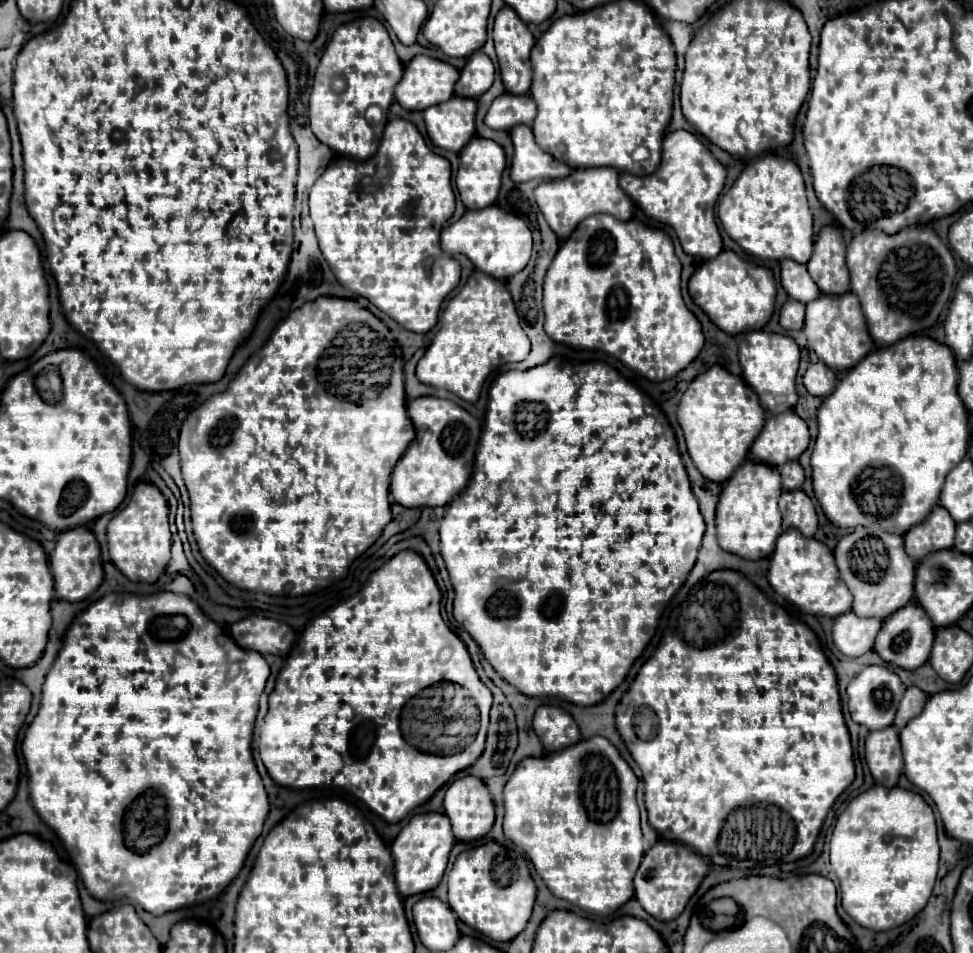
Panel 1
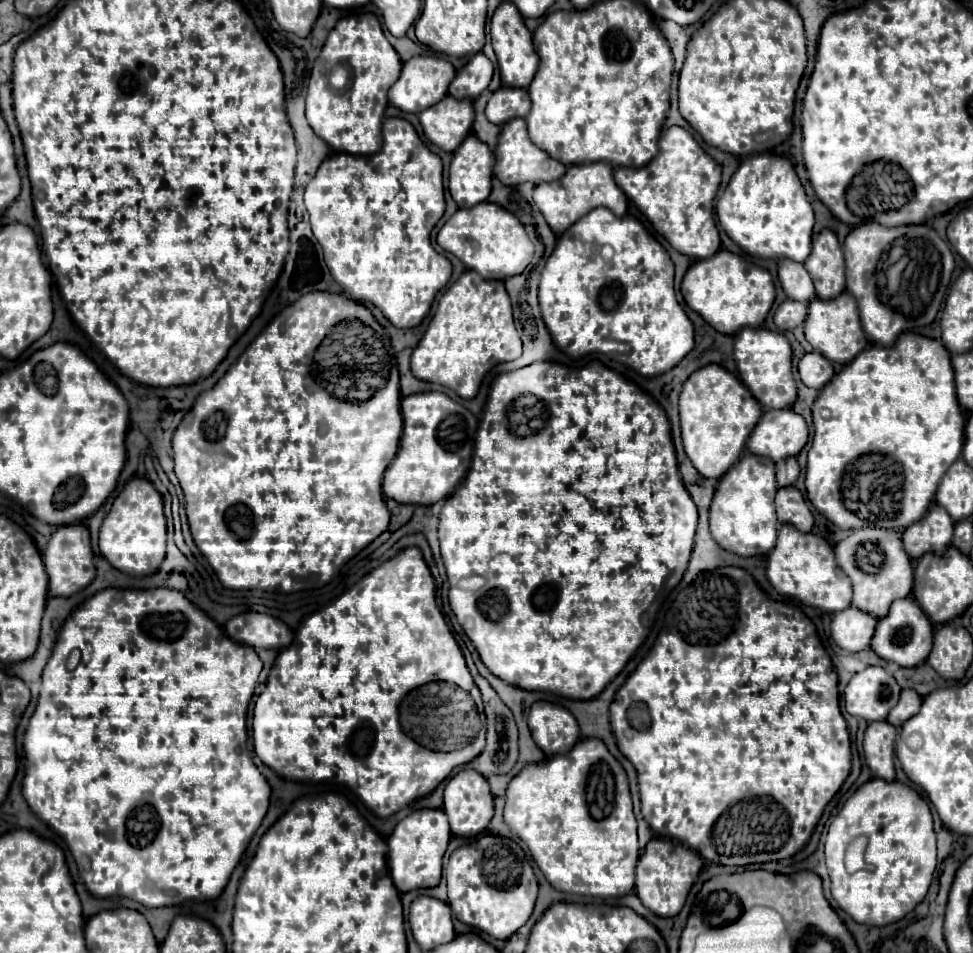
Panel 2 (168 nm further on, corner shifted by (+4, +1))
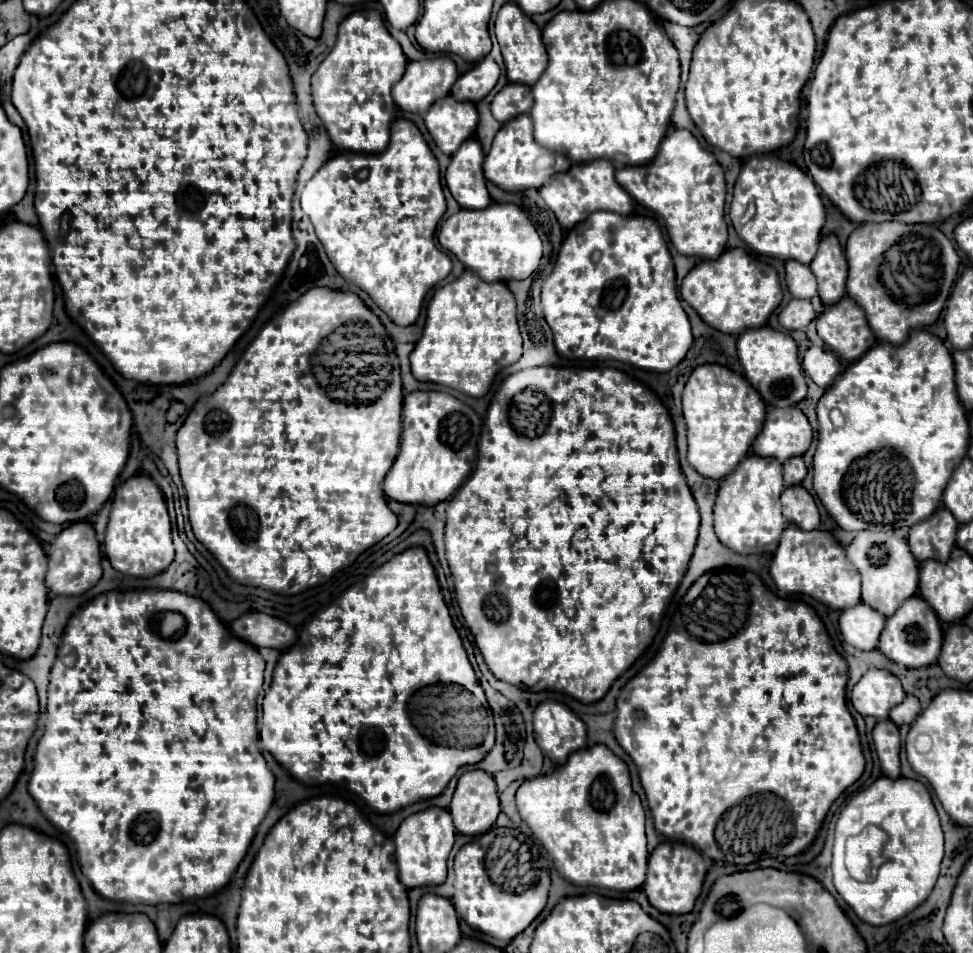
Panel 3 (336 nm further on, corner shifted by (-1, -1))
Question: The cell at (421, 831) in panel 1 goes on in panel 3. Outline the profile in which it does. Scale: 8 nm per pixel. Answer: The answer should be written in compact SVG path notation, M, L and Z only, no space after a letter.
M427 808L423 812L407 816L395 832L395 858L399 868L399 880L405 888L437 886L447 878L447 858L455 844L455 828L449 810Z

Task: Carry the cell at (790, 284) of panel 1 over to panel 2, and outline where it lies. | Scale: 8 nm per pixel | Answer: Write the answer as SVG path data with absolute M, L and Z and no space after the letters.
M788 258L778 260L778 278L786 296L792 300L808 302L812 296L816 296L810 274L798 262L792 262Z

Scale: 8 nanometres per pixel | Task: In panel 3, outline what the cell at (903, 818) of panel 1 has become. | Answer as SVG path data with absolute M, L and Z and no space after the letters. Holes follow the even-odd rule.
M881 776L869 788L853 796L837 820L833 862L831 862L833 882L839 896L867 924L873 926L891 924L913 912L919 904L923 904L937 882L941 860L943 860L943 832L939 826L939 816L933 806L929 790L917 780L909 778L889 780ZM869 824L879 826L889 834L889 840L883 846L885 864L879 868L877 880L857 882L849 876L843 864L843 846L845 846L843 842L847 840L847 836L859 834Z

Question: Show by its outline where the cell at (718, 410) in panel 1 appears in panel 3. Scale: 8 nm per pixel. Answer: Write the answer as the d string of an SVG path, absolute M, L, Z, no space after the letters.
M703 364L691 372L685 384L683 416L687 422L689 464L693 464L701 476L721 480L733 472L749 452L749 446L765 420L765 402L741 374L719 364Z

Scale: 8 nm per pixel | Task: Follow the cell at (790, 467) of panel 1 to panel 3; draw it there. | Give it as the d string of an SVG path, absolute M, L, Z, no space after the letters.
M801 456L797 458L789 458L787 462L783 462L783 478L785 478L785 486L793 486L793 484L801 484L801 480L805 478L807 468Z

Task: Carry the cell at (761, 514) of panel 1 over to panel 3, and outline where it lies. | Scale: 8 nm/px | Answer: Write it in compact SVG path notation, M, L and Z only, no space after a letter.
M749 454L741 464L719 482L715 500L715 534L727 548L737 554L763 554L775 552L781 532L787 522L781 514L779 496L783 492L781 462Z

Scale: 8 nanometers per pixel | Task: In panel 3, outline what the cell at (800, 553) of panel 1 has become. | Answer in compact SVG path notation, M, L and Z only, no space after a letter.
M795 524L787 526L771 562L771 576L781 592L801 592L835 610L845 610L861 602L859 572L847 560L843 546L823 530L805 532Z

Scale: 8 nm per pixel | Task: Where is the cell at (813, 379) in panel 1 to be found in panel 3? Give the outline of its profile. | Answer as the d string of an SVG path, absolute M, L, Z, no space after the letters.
M811 346L803 356L803 370L817 386L827 388L839 374L841 364L839 364L839 358L831 350Z

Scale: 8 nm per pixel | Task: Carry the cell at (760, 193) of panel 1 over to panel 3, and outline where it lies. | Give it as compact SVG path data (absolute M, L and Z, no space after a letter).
M761 154L745 162L735 182L729 218L739 238L751 250L779 260L809 264L817 252L825 208L815 182L805 172L787 160Z

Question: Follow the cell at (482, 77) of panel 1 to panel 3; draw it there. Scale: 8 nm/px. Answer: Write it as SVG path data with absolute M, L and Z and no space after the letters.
M485 56L469 72L457 78L457 82L451 88L451 96L455 100L479 102L493 90L497 80L499 80L499 66L491 56Z

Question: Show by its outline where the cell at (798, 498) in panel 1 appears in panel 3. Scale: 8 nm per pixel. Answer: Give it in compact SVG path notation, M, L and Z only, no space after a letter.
M789 486L781 494L783 516L803 530L815 530L819 526L819 510L813 496L803 486Z

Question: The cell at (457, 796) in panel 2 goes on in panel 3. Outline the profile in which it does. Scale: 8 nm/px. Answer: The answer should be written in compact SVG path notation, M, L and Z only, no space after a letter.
M481 770L465 772L457 782L449 812L459 834L485 834L501 812L493 776Z

